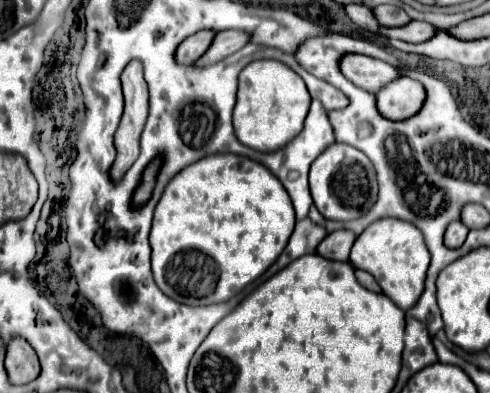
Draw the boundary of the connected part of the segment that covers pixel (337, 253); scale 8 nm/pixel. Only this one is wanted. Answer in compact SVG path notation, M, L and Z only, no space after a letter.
M334 230L332 234L328 234L316 248L316 254L328 258L328 260L348 260L350 248L356 240L356 234L352 230Z

